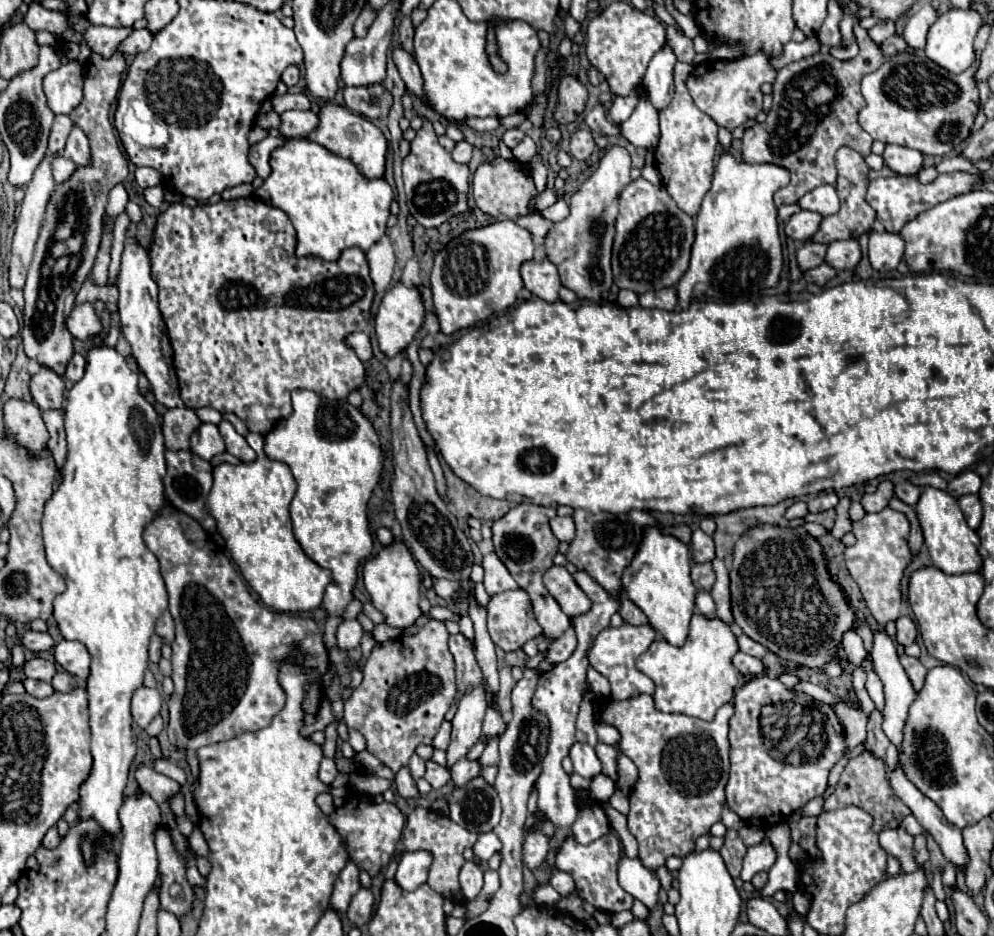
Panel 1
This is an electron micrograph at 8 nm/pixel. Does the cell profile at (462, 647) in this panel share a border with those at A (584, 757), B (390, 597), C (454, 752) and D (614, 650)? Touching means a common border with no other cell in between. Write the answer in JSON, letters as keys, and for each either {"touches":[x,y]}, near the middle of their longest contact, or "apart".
{"A":"apart","B":"apart","C":{"touches":[472,688]},"D":"apart"}

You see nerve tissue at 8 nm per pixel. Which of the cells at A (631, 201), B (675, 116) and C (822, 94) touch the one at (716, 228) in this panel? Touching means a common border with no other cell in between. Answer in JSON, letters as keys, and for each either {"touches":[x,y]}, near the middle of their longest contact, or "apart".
{"A":{"touches":[690,251]},"B":{"touches":[710,183]},"C":{"touches":[776,165]}}

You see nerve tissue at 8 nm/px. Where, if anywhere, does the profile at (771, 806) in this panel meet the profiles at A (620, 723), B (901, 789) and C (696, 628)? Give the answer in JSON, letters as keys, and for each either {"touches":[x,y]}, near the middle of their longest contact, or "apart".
{"A":{"touches":[729,751]},"B":"apart","C":{"touches":[734,690]}}

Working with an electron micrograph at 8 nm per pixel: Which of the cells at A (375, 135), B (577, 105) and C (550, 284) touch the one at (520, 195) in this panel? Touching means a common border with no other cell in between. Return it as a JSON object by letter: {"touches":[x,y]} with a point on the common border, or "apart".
{"A":"apart","B":"apart","C":"apart"}

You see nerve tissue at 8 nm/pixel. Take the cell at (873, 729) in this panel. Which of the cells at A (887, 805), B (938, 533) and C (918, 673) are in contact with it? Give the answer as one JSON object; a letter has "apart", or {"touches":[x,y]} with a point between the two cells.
{"A":{"touches":[874,755]},"B":"apart","C":"apart"}

